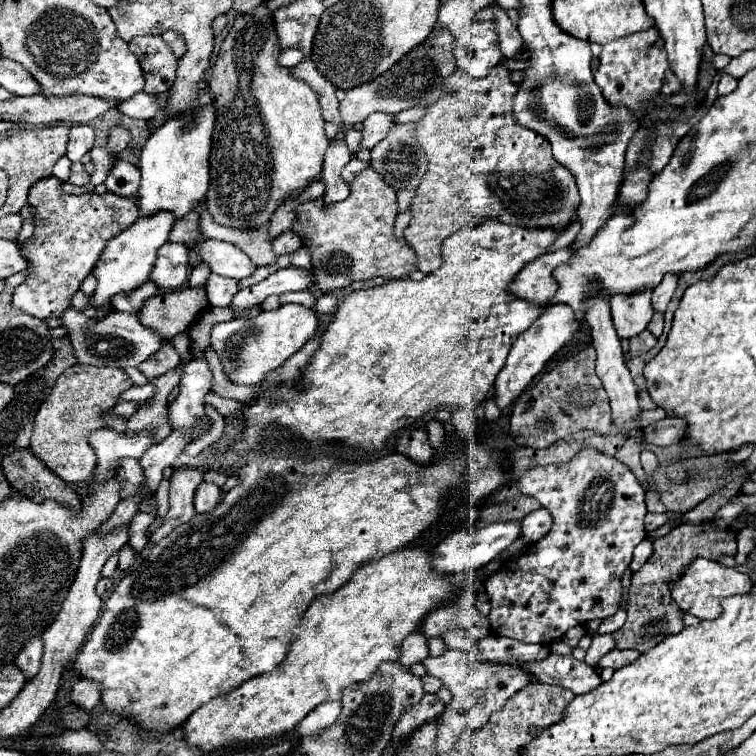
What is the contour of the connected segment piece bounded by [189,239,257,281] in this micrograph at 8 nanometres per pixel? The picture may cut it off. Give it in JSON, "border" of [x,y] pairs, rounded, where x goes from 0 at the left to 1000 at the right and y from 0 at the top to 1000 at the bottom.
{"border":[[[271,316],[266,321],[258,321],[250,327],[255,335],[263,337],[266,345],[276,348],[279,358],[295,366],[306,366],[311,372],[319,372],[324,366],[332,366],[340,356],[327,335],[321,335],[308,321],[287,319],[287,316]]]}

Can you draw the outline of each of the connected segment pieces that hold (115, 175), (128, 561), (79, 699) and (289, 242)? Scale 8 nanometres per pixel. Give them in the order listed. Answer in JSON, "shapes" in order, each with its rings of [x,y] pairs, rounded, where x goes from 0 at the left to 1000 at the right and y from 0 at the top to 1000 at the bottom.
{"shapes":[[[[155,213],[155,218],[147,224],[144,234],[139,237],[139,245],[147,255],[165,258],[165,261],[181,261],[184,247],[184,221],[173,213]]],[[[165,721],[165,724],[160,724],[160,737],[157,737],[157,753],[171,753],[173,747],[176,747],[176,742],[179,742],[179,729],[171,724],[171,721]]],[[[104,898],[91,919],[94,930],[102,933],[110,940],[123,940],[128,938],[128,933],[134,930],[134,909],[126,901],[115,901],[115,898]]],[[[377,306],[374,311],[369,311],[364,319],[361,319],[361,332],[364,337],[377,337],[377,335],[388,335],[393,329],[398,329],[401,321],[398,316],[388,308],[388,306]]]]}

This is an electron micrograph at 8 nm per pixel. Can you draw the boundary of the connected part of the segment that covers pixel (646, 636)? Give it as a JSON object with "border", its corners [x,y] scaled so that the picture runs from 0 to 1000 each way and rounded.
{"border":[[[933,689],[930,694],[896,694],[890,697],[880,710],[872,710],[864,716],[864,734],[856,739],[856,745],[837,758],[835,776],[829,787],[829,824],[811,837],[816,848],[816,858],[840,858],[845,864],[853,864],[872,853],[880,843],[893,840],[906,832],[903,827],[903,808],[890,798],[885,771],[896,769],[901,763],[901,755],[922,739],[935,737],[943,742],[951,742],[954,737],[972,734],[975,731],[975,713],[967,700],[954,700],[943,689]]]}

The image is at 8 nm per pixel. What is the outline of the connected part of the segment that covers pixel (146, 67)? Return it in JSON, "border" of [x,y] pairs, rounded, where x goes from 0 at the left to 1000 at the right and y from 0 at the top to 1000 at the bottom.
{"border":[[[213,46],[179,49],[171,62],[181,73],[192,99],[189,120],[197,126],[224,120],[231,107],[234,75],[229,73],[229,67],[224,67],[224,60],[213,52]]]}

